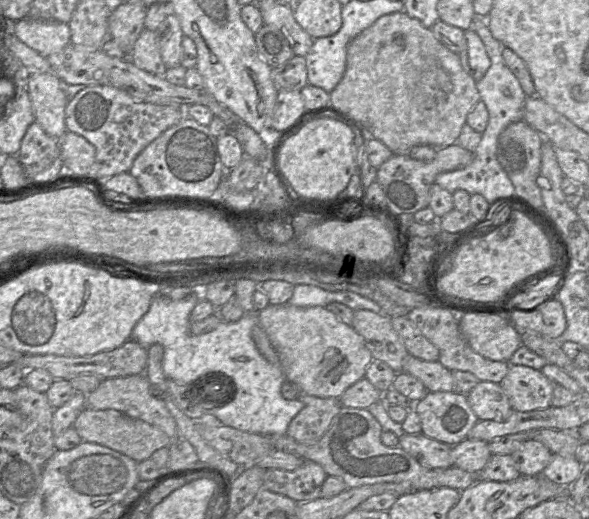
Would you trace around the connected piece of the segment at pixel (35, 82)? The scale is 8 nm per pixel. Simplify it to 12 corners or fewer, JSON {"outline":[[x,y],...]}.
{"outline":[[52,72],[29,73],[34,121],[51,137],[66,131],[68,100]]}

